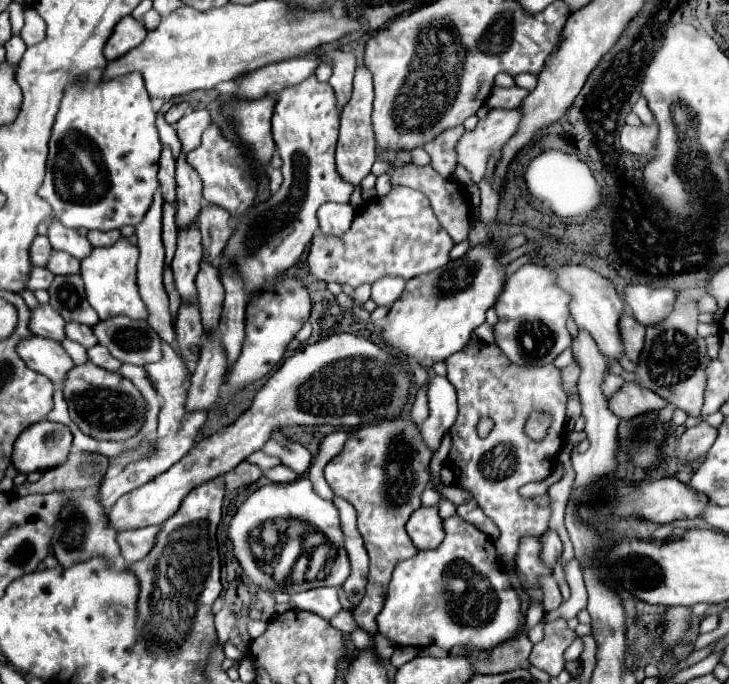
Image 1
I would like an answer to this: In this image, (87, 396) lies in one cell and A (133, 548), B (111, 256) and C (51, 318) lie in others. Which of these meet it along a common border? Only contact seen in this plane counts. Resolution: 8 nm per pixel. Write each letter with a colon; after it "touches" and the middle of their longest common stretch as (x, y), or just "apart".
A: apart
B: apart
C: apart

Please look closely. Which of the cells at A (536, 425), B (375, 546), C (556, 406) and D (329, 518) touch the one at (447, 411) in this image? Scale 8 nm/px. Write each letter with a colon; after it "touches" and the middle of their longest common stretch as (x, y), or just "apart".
A: apart
B: touches (424, 440)
C: touches (457, 401)
D: apart

